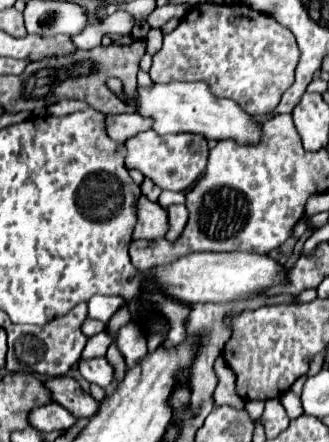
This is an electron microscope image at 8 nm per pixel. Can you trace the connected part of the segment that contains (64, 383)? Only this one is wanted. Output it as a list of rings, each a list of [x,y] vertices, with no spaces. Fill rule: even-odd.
[[[69,376],[49,378],[43,382],[43,386],[51,392],[51,402],[57,402],[65,410],[69,410],[75,418],[91,418],[99,406],[99,402],[83,392],[81,386]]]

